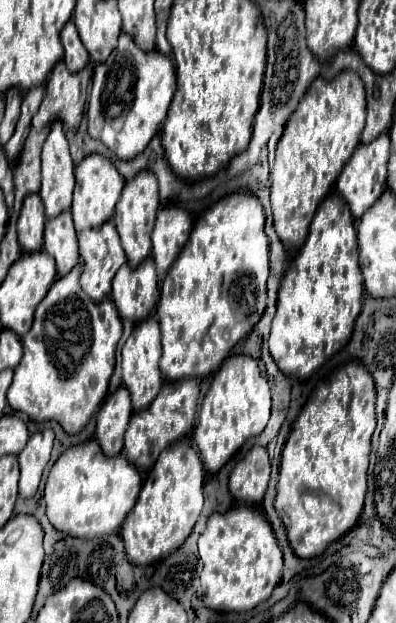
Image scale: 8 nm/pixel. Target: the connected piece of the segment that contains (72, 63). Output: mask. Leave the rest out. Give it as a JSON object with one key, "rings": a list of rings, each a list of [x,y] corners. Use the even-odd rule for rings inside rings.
{"rings":[[[69,20],[63,26],[61,42],[63,42],[63,48],[65,48],[65,64],[67,64],[69,72],[79,72],[89,62],[89,54],[85,52],[85,46],[83,46],[79,34],[77,34],[73,20]]]}

